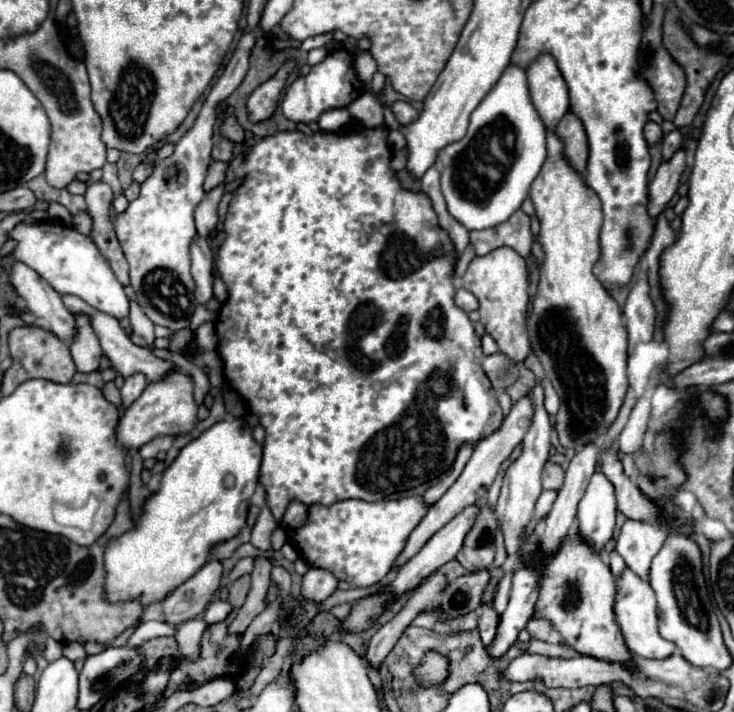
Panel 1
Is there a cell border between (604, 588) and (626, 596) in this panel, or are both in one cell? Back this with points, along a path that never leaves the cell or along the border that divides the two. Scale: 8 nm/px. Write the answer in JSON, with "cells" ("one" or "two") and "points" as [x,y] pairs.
{"cells":"two","points":[[616,577],[616,623],[619,623],[619,628],[620,631],[623,633],[625,642],[627,643],[629,650],[634,655]]}

